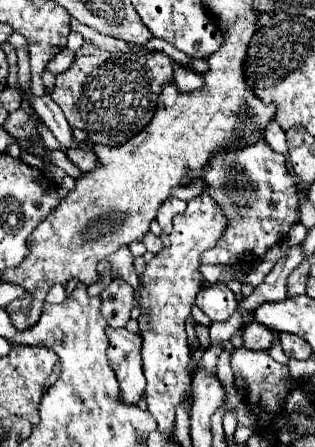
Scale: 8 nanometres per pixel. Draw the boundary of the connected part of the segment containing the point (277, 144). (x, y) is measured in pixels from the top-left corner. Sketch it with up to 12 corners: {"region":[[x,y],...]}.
{"region":[[275,121],[267,123],[263,139],[273,151],[287,155],[285,133]]}

